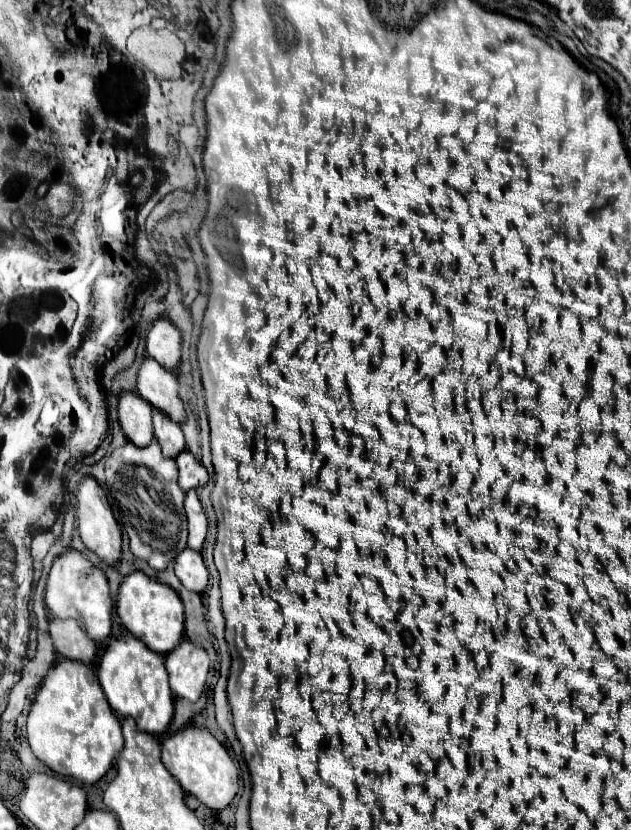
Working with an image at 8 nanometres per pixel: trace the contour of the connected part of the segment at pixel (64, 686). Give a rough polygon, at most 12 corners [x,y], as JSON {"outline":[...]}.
{"outline":[[53,665],[27,741],[93,785],[123,733],[91,665]]}

